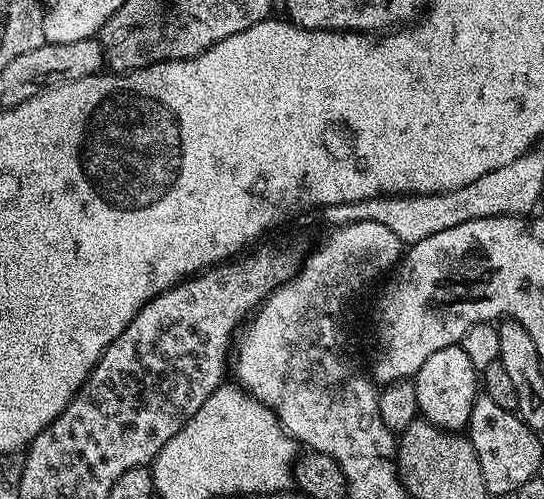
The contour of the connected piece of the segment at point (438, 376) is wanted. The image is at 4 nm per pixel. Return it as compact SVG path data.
M462 345L440 348L440 352L432 352L428 360L424 360L424 368L414 375L418 413L439 426L442 430L462 432L470 425L474 402L480 396L480 371L468 360Z

